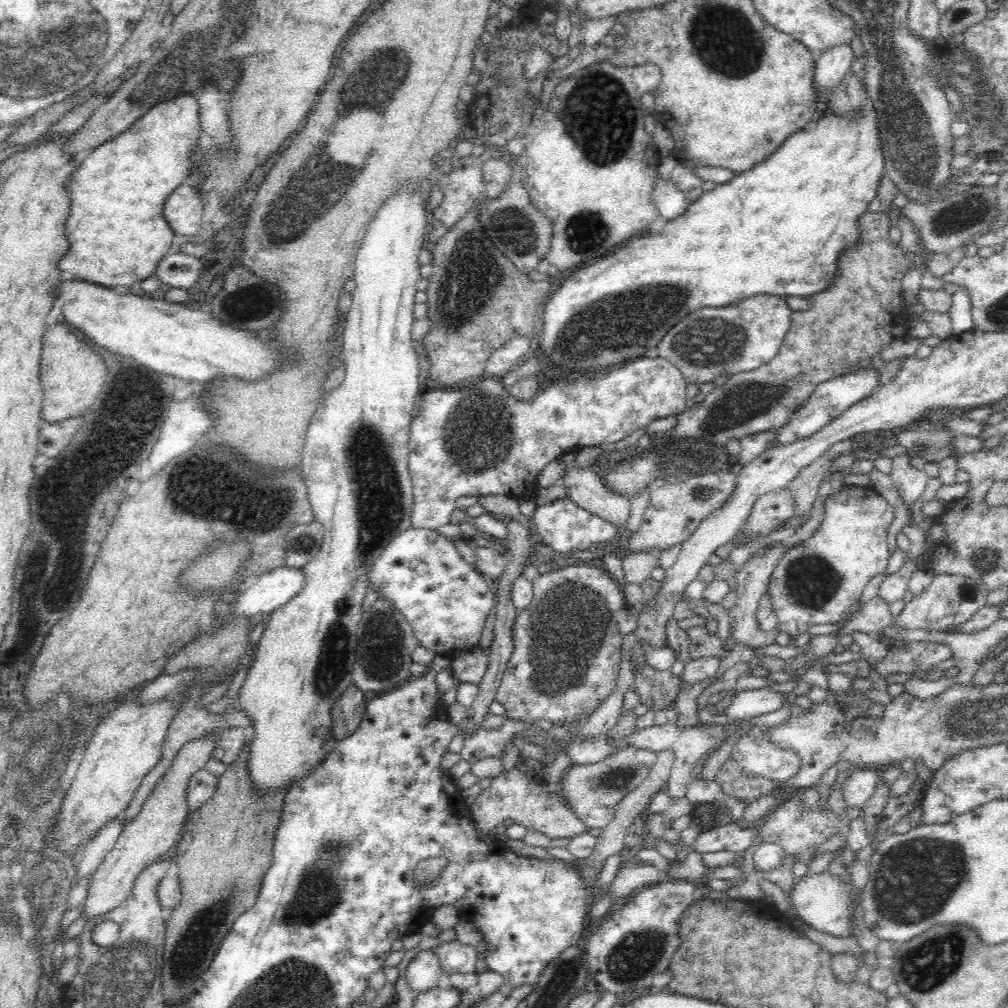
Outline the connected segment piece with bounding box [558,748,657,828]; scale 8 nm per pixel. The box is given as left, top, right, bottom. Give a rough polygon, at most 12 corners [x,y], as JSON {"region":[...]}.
{"region":[[657,752],[570,765],[558,792],[588,828],[608,826]]}

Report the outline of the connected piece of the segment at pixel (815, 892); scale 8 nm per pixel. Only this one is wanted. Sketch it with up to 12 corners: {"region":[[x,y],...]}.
{"region":[[813,870],[794,884],[798,918],[834,936],[850,934],[852,882]]}

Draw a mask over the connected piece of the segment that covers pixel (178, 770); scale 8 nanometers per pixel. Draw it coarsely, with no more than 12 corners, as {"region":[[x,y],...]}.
{"region":[[222,727],[185,742],[92,874],[87,918],[110,912],[135,878],[172,853],[187,789]]}

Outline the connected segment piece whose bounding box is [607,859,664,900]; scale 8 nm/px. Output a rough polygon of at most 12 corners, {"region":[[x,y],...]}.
{"region":[[628,862],[607,890],[617,900],[664,880],[654,865]]}

